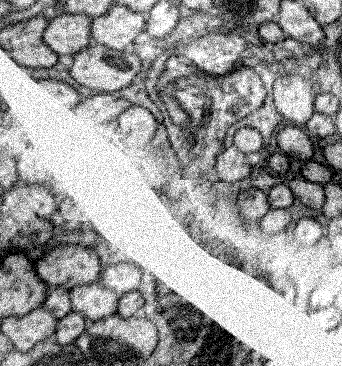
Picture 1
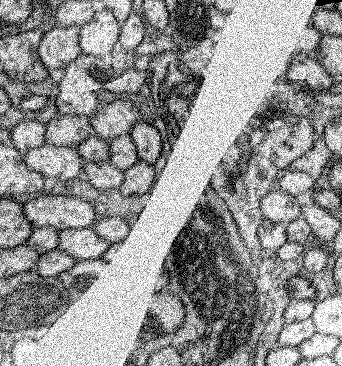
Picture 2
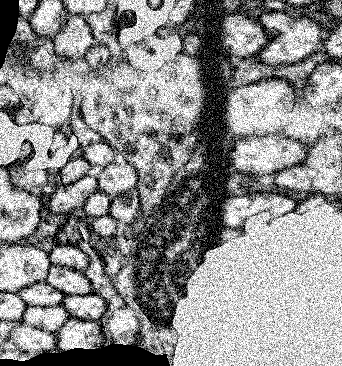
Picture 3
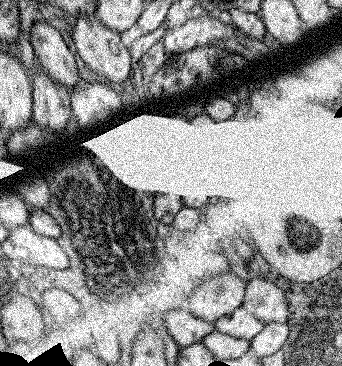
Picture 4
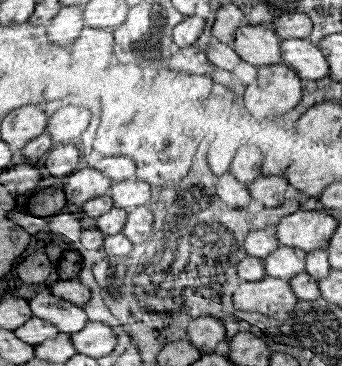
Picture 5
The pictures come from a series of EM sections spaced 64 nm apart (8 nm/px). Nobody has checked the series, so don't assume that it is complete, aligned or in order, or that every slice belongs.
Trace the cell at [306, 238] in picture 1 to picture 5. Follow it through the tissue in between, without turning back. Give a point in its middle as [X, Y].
[91, 240]

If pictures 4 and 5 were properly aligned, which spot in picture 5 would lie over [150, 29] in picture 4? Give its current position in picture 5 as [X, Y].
[218, 67]

